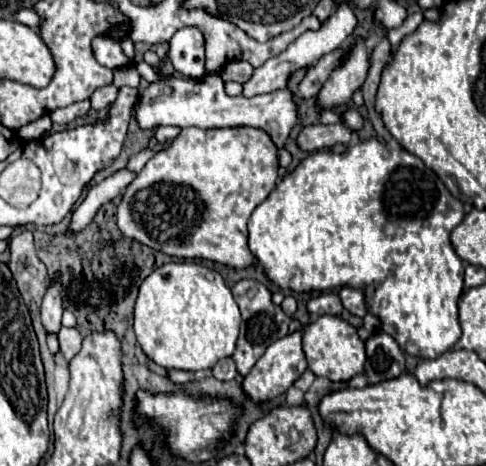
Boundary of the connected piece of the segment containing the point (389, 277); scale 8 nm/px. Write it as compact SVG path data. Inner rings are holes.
M369 138L349 144L341 154L329 150L309 154L253 210L247 224L247 246L263 266L265 276L283 290L321 292L343 286L361 290L365 294L367 310L381 320L383 332L391 334L405 354L433 360L451 350L461 336L457 300L463 290L463 262L455 254L449 234L461 224L463 216L465 210L461 200L457 200L439 176L433 170L427 170L417 156L405 150L391 150L377 138ZM397 172L397 178L405 184L401 190L409 194L399 198L405 200L405 210L411 210L411 216L407 218L391 218L383 206L387 182ZM397 228L403 228L403 236L397 236Z

